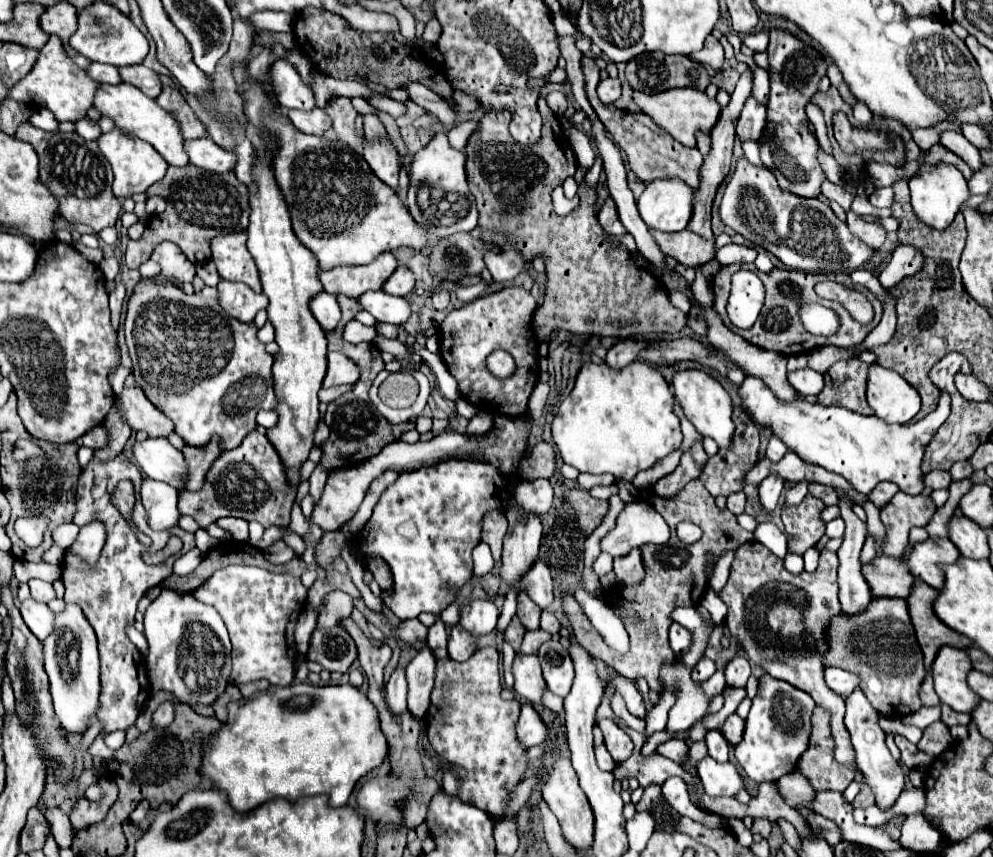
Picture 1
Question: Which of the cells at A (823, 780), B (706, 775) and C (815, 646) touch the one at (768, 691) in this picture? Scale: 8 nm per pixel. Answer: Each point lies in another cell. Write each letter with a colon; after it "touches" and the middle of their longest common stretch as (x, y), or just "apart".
A: touches (809, 738)
B: touches (741, 772)
C: touches (792, 686)

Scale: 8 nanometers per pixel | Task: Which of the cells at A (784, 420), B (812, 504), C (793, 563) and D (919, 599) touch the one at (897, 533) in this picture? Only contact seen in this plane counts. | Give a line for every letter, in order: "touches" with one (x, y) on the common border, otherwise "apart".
A: touches (909, 494)
B: apart
C: apart
D: apart

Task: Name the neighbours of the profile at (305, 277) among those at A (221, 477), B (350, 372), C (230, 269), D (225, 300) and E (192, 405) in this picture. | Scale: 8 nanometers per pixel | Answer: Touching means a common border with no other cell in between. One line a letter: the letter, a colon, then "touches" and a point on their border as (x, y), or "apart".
A: touches (280, 460)
B: touches (325, 370)
C: touches (254, 261)
D: touches (267, 298)
E: touches (273, 382)

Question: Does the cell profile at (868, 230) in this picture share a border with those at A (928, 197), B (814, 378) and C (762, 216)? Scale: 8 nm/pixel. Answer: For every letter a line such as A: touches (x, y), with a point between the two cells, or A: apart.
A: apart
B: apart
C: touches (858, 238)

